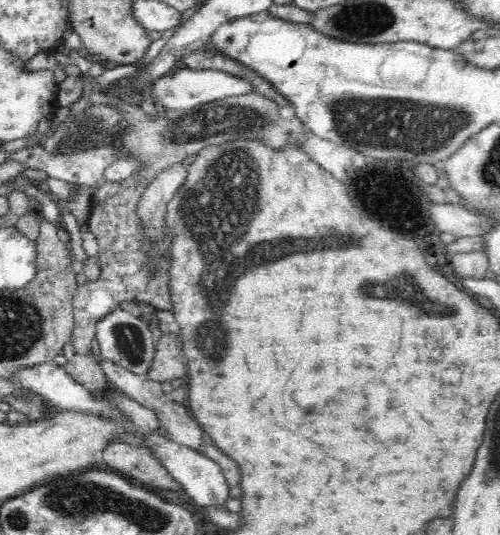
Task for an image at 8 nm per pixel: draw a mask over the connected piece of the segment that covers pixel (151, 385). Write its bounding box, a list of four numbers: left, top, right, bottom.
[100,358,203,450]

